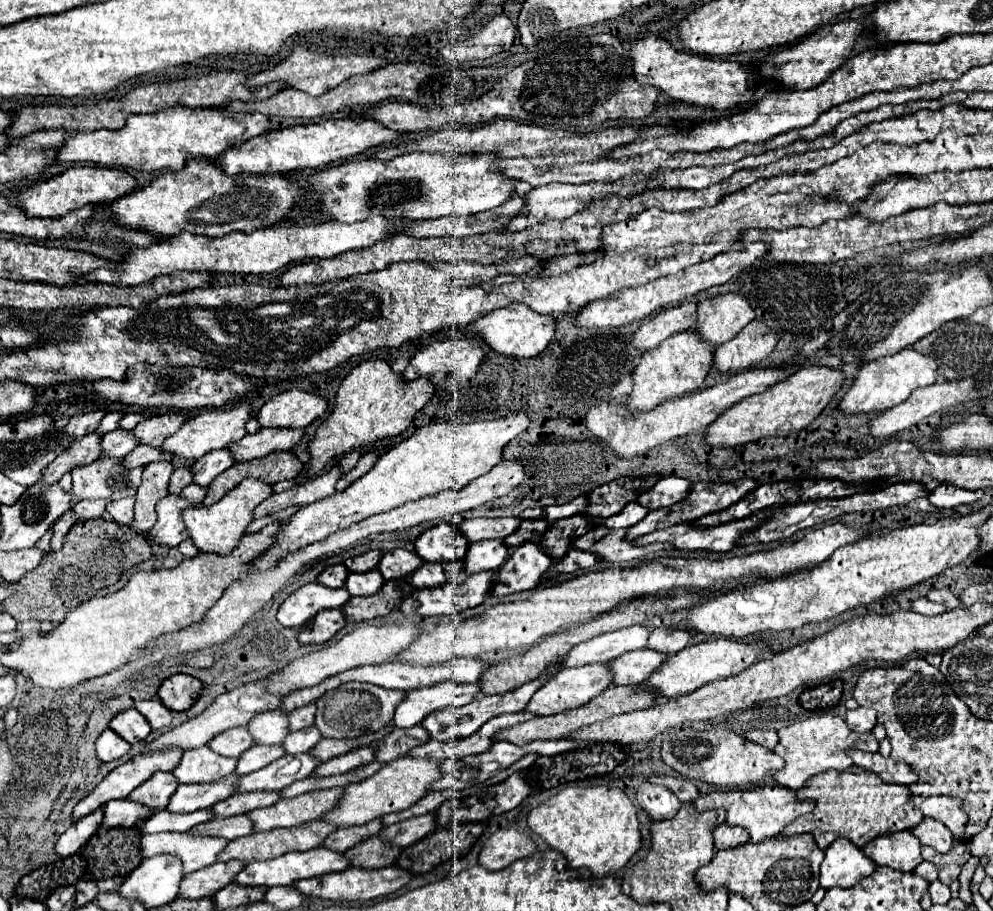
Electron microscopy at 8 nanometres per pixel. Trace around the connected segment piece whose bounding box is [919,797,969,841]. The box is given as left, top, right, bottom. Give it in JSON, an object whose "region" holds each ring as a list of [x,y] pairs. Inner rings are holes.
{"region":[[[931,797],[931,799],[925,799],[919,807],[925,813],[925,817],[933,817],[933,819],[945,823],[945,827],[959,841],[965,839],[965,825],[967,825],[969,817],[963,811],[961,799],[957,799],[957,797]]]}

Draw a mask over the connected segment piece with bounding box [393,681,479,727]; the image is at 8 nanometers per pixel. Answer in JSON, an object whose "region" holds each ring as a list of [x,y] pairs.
{"region":[[[443,681],[429,687],[419,687],[405,693],[403,701],[397,705],[393,723],[395,727],[415,727],[421,719],[437,709],[451,705],[461,705],[467,697],[473,699],[479,691],[479,685],[455,685],[455,681]]]}

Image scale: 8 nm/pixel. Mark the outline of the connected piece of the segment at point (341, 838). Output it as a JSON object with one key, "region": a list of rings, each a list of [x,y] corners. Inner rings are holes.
{"region":[[[373,819],[361,827],[341,827],[341,829],[335,829],[323,843],[321,847],[325,849],[331,849],[331,851],[339,851],[339,853],[345,853],[347,849],[351,849],[353,845],[377,835],[381,831],[381,821],[379,819]]]}

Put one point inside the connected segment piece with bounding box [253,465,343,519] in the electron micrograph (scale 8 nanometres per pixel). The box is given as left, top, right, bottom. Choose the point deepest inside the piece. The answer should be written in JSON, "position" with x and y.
{"position":[324,485]}

